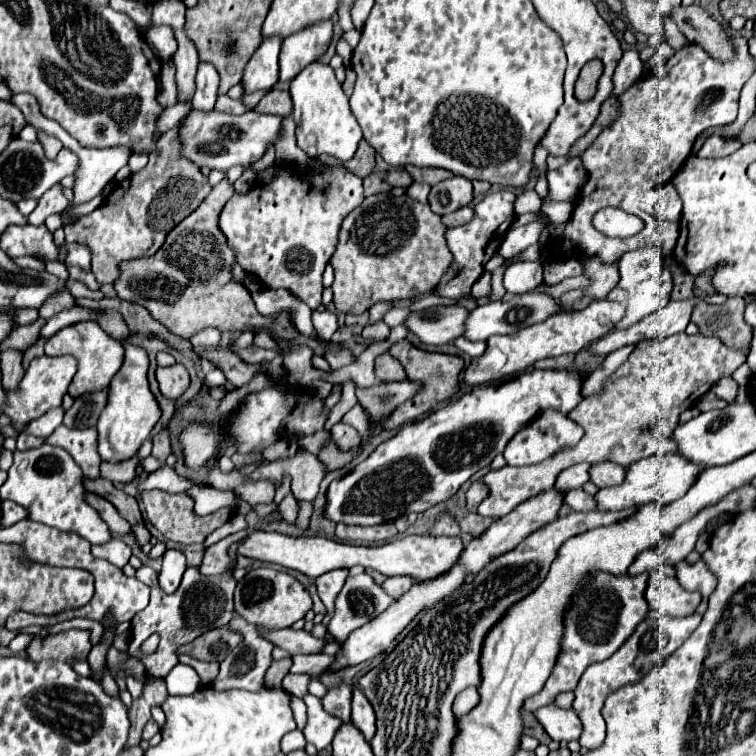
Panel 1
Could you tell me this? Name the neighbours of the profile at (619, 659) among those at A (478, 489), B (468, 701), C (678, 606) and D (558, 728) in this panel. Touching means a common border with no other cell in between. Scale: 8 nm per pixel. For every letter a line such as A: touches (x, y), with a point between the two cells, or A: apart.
A: apart
B: apart
C: touches (671, 615)
D: touches (580, 721)

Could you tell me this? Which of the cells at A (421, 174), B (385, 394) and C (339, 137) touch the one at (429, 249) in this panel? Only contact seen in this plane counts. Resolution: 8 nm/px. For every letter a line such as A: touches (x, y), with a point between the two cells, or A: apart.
A: apart
B: apart
C: apart

